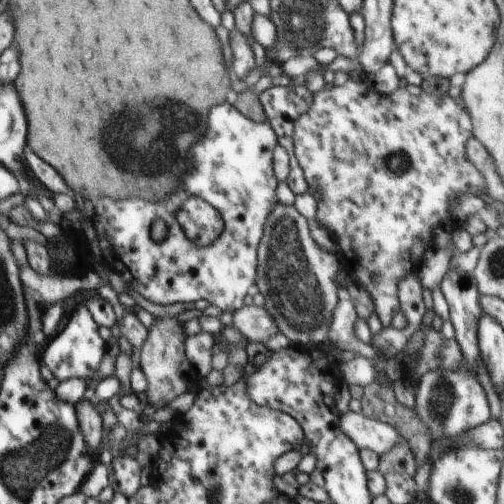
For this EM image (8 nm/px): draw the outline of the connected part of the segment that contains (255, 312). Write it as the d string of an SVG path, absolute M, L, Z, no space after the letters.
M243 305L233 313L234 328L239 330L249 343L265 343L279 333L277 322L265 306Z

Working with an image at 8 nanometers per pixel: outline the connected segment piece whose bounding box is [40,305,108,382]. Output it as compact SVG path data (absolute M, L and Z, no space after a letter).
M86 305L76 307L72 318L64 326L64 330L43 349L42 356L40 356L41 366L44 364L48 366L54 373L54 377L61 382L72 377L84 377L91 380L96 374L104 354L108 351L108 342L104 341L98 333L99 327Z

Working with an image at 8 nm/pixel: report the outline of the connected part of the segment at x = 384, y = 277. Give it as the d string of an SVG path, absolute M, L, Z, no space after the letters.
M349 79L343 86L329 86L319 93L313 93L313 103L301 114L294 123L293 147L294 154L302 167L309 188L315 188L322 193L322 200L317 202L316 218L321 227L326 228L333 236L334 246L337 247L336 257L340 270L345 271L348 282L361 286L372 297L374 312L383 327L391 327L392 318L401 311L399 303L398 283L408 274L412 274L420 265L426 249L434 245L434 229L437 226L448 227L451 222L451 204L464 195L481 197L487 194L487 180L467 157L466 143L473 136L473 122L466 105L456 100L448 93L444 96L432 96L425 91L412 95L405 88L398 87L392 94L381 95L369 79Z

